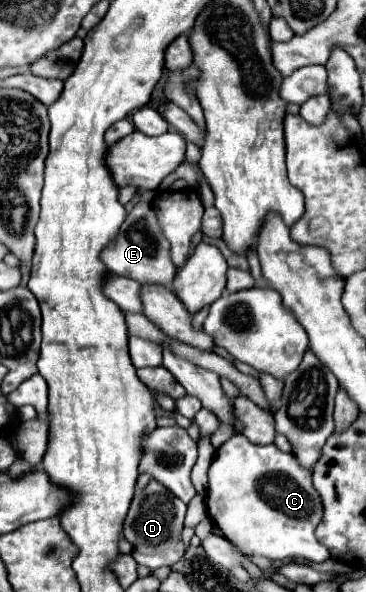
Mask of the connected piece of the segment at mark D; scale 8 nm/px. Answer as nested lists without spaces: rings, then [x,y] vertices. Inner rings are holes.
[[[150,481],[144,491],[134,495],[130,511],[124,521],[122,535],[132,543],[132,557],[138,565],[144,565],[148,569],[158,567],[172,567],[182,555],[184,555],[184,543],[182,543],[182,523],[186,515],[186,505],[176,499],[164,485]]]

